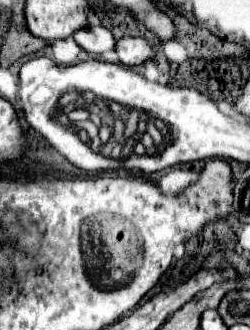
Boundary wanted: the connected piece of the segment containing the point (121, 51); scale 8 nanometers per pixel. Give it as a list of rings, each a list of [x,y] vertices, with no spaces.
[[[124,36],[116,42],[116,54],[124,66],[142,66],[150,60],[156,60],[152,44],[148,44],[144,38],[132,36]]]

